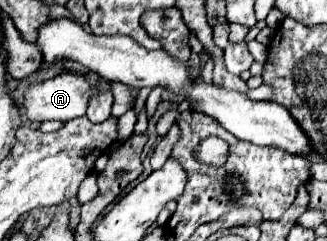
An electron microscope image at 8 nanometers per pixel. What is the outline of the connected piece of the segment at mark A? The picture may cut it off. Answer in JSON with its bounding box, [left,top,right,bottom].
[22,74,92,124]

